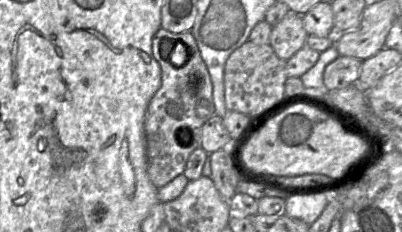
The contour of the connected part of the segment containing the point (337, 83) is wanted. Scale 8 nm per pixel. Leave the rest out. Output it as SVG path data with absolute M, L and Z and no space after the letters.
M339 56L324 70L323 80L327 90L341 89L355 83L360 75L364 60Z

